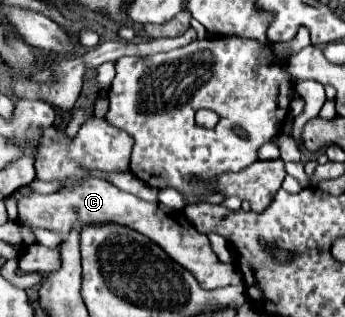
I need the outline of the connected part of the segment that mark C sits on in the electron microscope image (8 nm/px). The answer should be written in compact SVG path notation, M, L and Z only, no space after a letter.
M89 177L81 183L73 183L69 187L63 187L55 193L41 195L41 193L29 193L21 195L19 199L19 221L31 225L31 227L41 227L41 229L55 229L61 235L67 235L71 229L83 229L85 225L101 225L101 223L117 223L131 227L139 231L141 235L149 237L155 241L173 261L177 261L183 269L189 269L193 277L197 277L197 283L203 289L219 289L219 287L229 287L229 285L239 285L243 283L241 271L233 263L221 263L219 257L213 253L211 243L207 235L199 233L185 221L183 211L175 211L169 207L163 207L159 203L147 203L131 193L121 191L119 187L103 181Z

